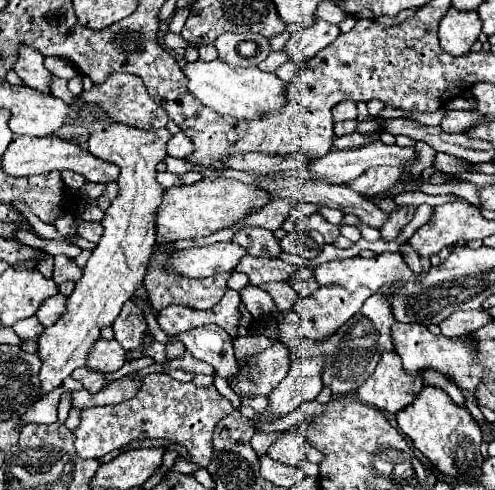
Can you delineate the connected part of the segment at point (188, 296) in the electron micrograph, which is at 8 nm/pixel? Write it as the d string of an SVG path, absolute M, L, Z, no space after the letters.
M160 244L160 250L154 248L152 250L152 258L148 262L148 270L146 270L146 276L144 276L144 290L150 298L150 306L152 310L160 312L162 308L170 306L170 304L180 304L180 306L190 306L194 310L210 310L214 304L220 302L220 298L224 296L226 292L226 282L230 278L230 274L214 274L212 278L178 278L178 274L162 274L162 270L158 270L158 262L162 262L162 258L168 258L170 256L170 250L162 250L162 244Z

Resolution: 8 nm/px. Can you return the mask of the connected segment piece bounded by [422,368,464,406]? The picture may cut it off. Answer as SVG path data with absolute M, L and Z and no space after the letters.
M424 368L424 370L422 370L422 378L424 378L424 384L442 388L444 392L448 392L448 394L454 398L454 402L460 402L460 404L464 406L464 396L460 394L460 390L458 390L452 382L448 382L448 378L446 378L444 374L440 374L440 372L434 370L434 368Z

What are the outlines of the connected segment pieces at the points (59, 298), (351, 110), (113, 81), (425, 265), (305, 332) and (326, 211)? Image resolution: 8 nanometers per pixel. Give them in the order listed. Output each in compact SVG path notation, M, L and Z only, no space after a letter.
M56 294L56 296L48 298L48 300L38 308L36 316L38 316L38 320L40 320L42 326L52 326L52 324L56 324L56 320L64 314L64 310L66 310L66 296Z
M346 100L346 102L340 102L338 106L334 106L332 110L334 114L334 120L354 120L358 114L356 114L356 102L352 100Z
M114 72L110 74L110 78L106 78L106 82L102 84L94 84L92 90L84 90L82 98L88 104L96 104L100 106L114 122L126 124L126 126L134 126L140 130L156 130L156 128L164 128L168 124L168 114L162 106L158 106L150 94L146 92L146 86L142 82L140 76L136 74L124 74L124 72Z
M404 242L402 246L400 246L400 250L398 250L400 254L402 254L402 258L404 258L404 262L416 272L416 274L420 274L422 270L428 270L430 268L430 260L426 260L426 258L422 258L408 242Z
M320 286L312 296L308 298L300 298L293 306L293 310L300 317L299 334L303 338L310 338L320 342L322 338L328 338L330 334L334 334L342 324L346 324L364 304L364 300L370 298L370 290L368 288L360 288L356 292L350 292L342 286Z
M321 207L318 210L318 213L321 214L327 221L334 225L340 225L345 216L345 214L342 211L330 209L328 207Z

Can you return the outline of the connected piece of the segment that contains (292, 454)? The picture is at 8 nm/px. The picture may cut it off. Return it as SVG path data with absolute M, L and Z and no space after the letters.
M286 432L280 438L276 438L268 450L268 456L276 462L288 464L288 466L298 466L300 460L304 460L304 438L298 432Z

